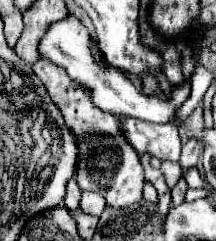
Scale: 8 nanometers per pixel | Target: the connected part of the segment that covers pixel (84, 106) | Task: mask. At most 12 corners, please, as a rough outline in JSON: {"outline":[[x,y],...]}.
{"outline":[[63,68],[33,72],[77,136],[81,190],[141,200],[143,166],[121,122]]}

